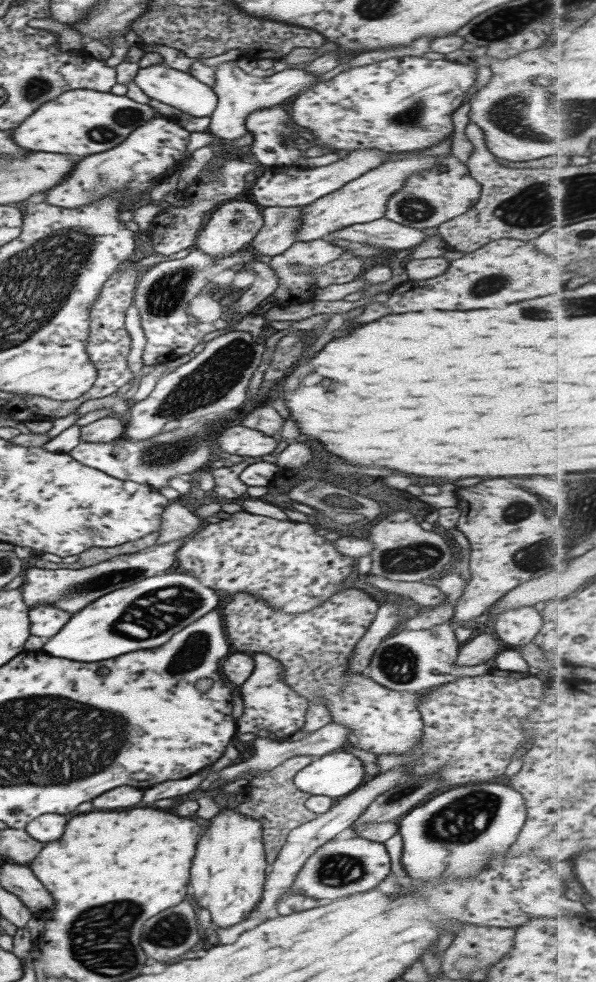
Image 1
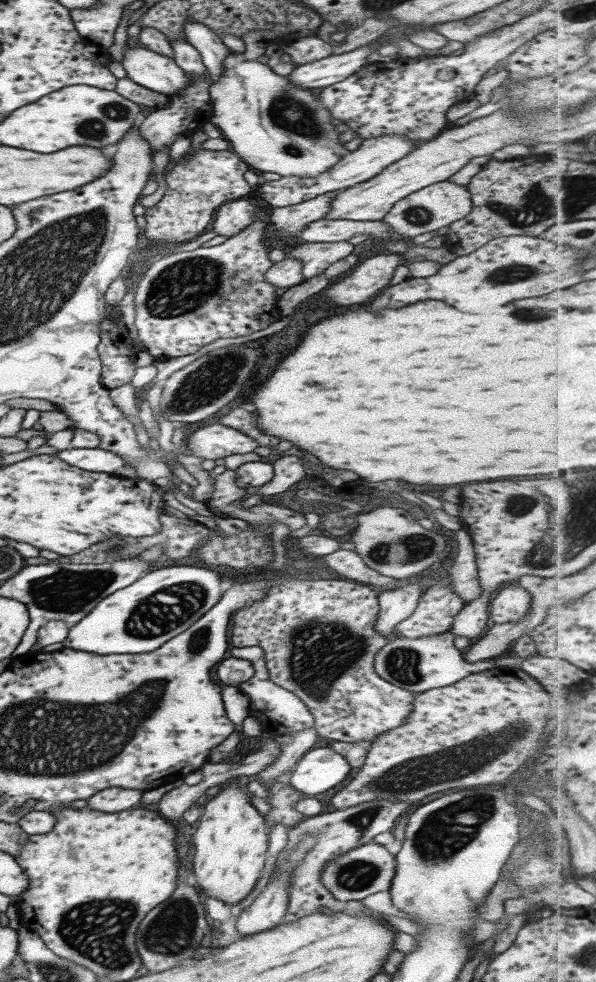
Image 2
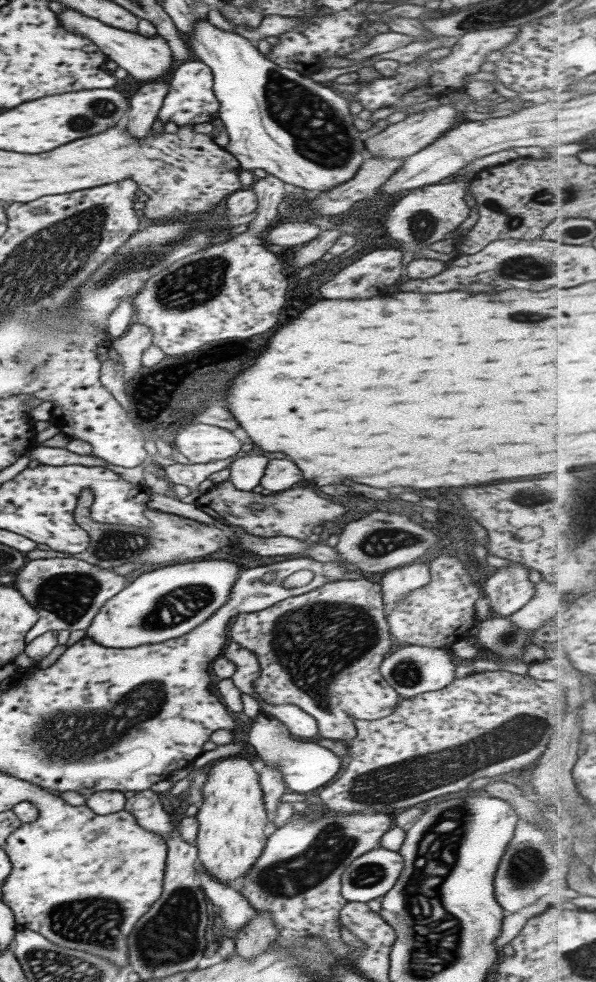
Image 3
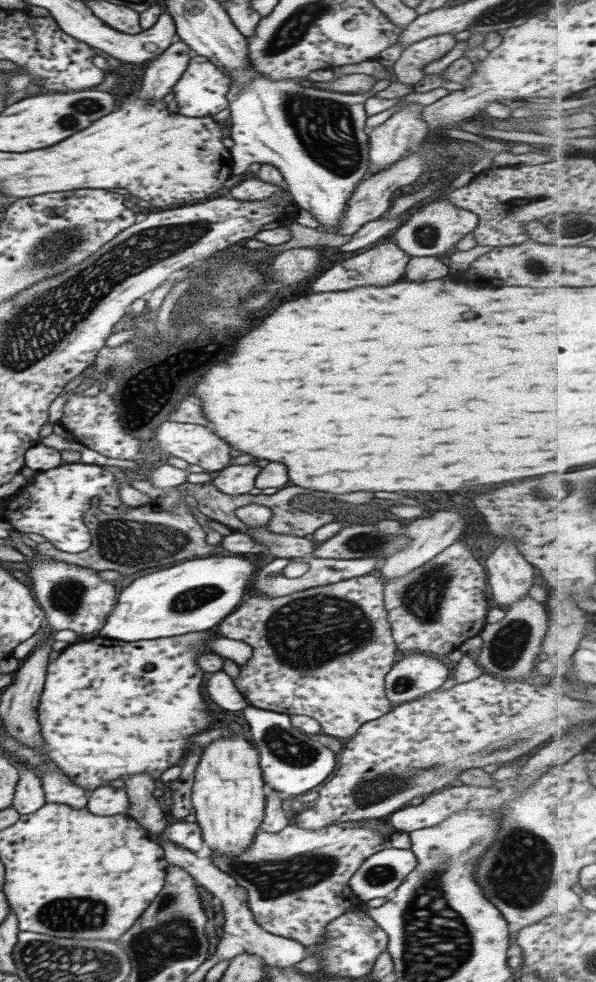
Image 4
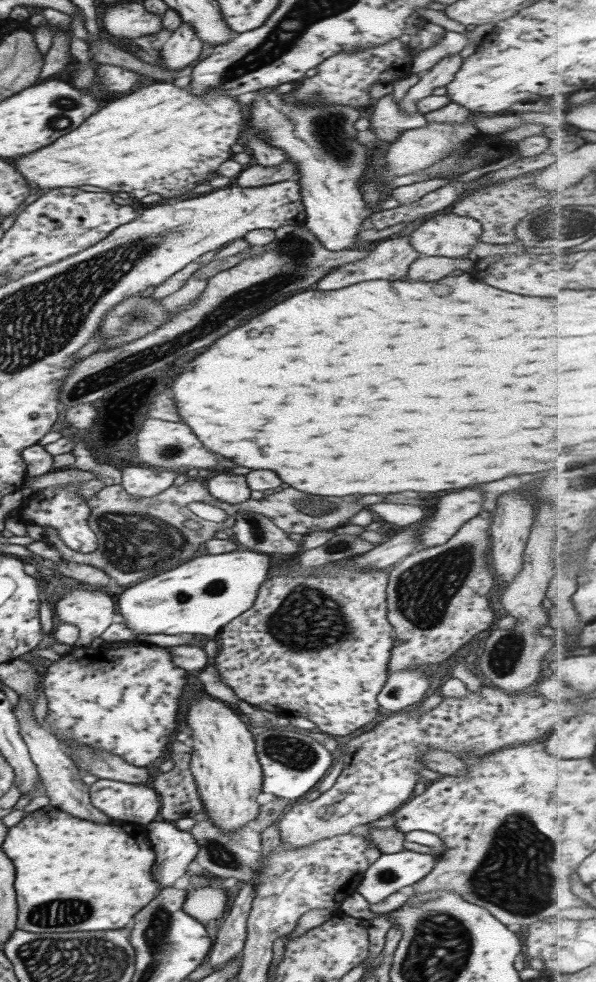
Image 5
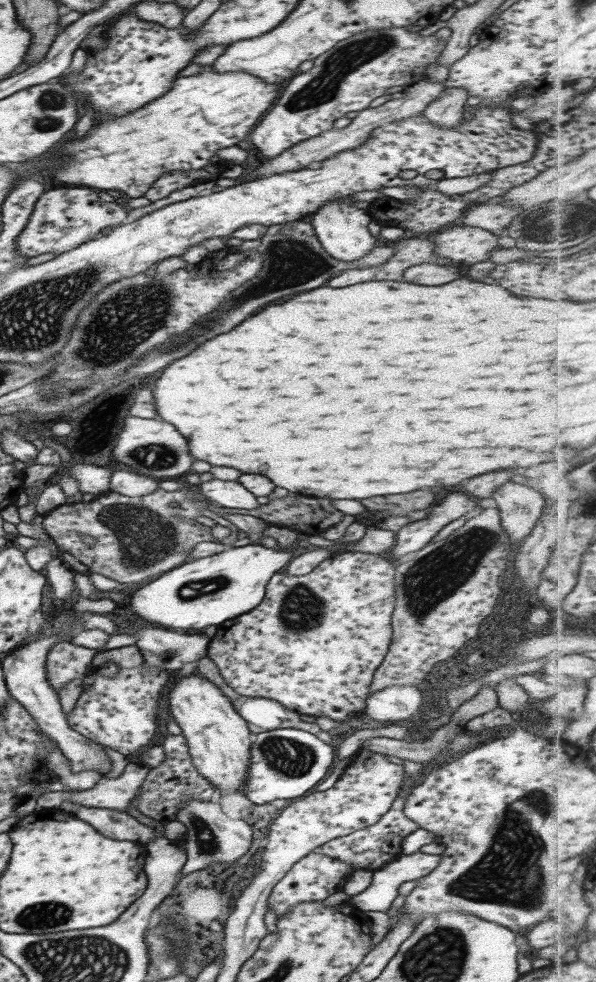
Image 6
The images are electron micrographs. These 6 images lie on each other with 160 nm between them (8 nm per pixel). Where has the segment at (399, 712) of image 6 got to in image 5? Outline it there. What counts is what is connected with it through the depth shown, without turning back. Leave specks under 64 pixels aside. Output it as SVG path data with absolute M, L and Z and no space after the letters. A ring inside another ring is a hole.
M423 667L389 673L377 693L376 703L384 714L406 710L418 705L425 698L428 688L429 671Z

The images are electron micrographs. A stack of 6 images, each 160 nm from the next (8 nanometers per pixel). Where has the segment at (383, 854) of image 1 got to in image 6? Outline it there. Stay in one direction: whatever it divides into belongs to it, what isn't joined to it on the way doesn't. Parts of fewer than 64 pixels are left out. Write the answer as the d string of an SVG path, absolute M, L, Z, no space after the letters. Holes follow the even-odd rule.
M419 851L401 854L395 860L390 860L381 868L372 871L369 886L361 893L350 896L348 903L363 912L386 912L400 884L424 877L439 863L440 855L423 854Z

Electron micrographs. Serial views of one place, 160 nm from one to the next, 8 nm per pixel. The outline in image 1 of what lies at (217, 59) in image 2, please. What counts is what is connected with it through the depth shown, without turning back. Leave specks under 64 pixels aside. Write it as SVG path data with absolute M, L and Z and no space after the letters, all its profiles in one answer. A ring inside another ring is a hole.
M221 62L214 66L215 84L213 84L212 92L217 96L216 105L213 112L208 116L210 123L208 124L208 132L214 137L220 138L221 141L213 144L215 158L223 158L226 153L231 152L233 146L229 146L231 140L239 138L246 133L244 125L245 117L254 110L272 107L279 104L293 95L298 95L303 88L317 81L318 76L308 73L305 69L298 66L290 66L280 72L273 73L268 77L255 77L243 73L241 69L232 62Z

